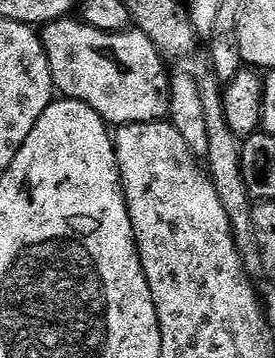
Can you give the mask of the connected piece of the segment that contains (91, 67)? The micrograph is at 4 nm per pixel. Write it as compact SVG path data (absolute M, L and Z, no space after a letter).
M67 16L59 22L49 22L47 26L41 27L40 37L48 56L48 64L52 68L55 91L62 98L88 104L88 108L92 108L114 128L160 122L169 115L171 75L166 74L167 63L152 44L152 40L144 36L144 32L133 28L120 32L100 32L100 28L92 28L77 17Z

